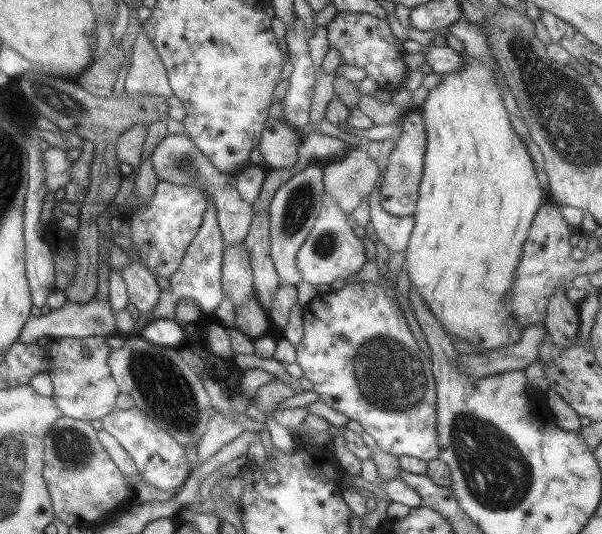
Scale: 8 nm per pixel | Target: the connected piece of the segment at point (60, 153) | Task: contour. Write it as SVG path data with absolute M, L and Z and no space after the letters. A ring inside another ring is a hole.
M49 147L42 154L42 166L46 172L45 188L47 193L54 193L59 188L64 188L66 182L71 180L72 165L75 162L68 161L66 151Z

